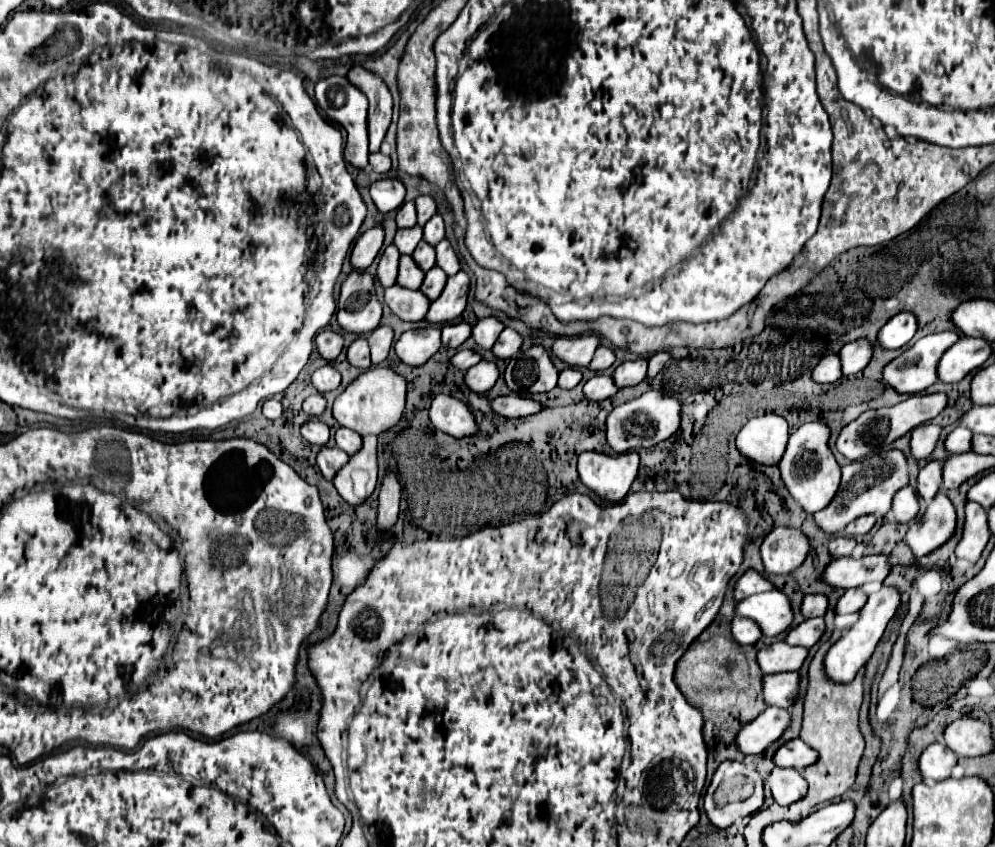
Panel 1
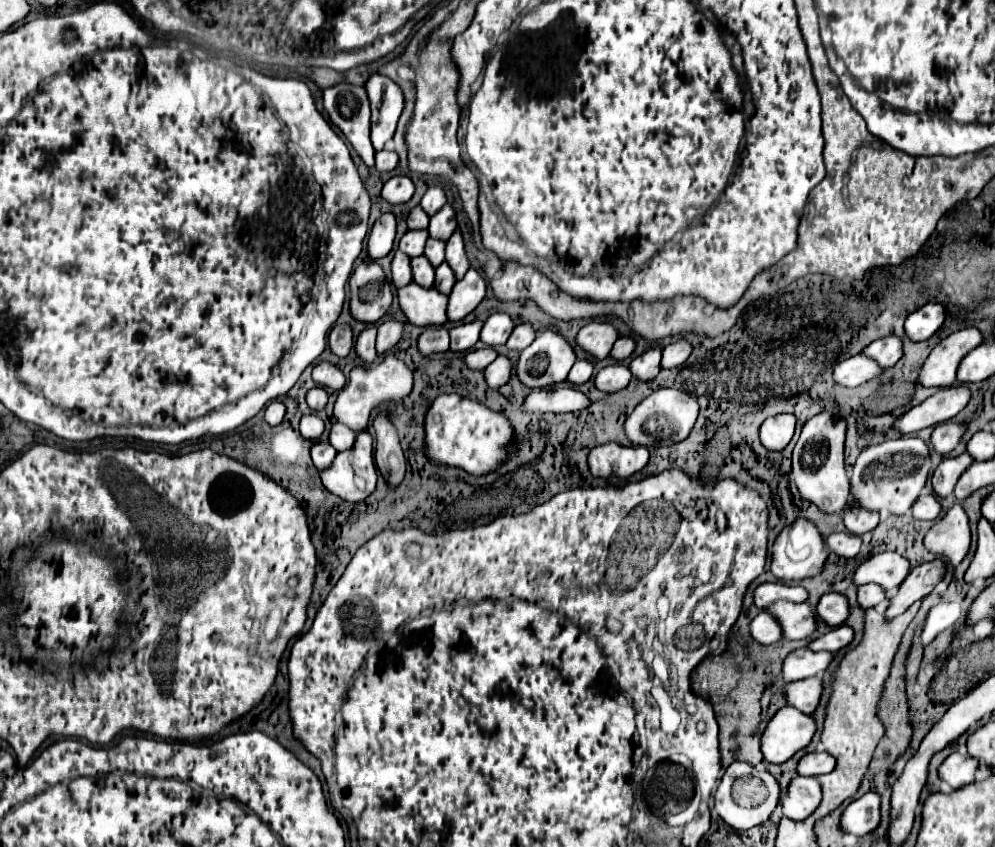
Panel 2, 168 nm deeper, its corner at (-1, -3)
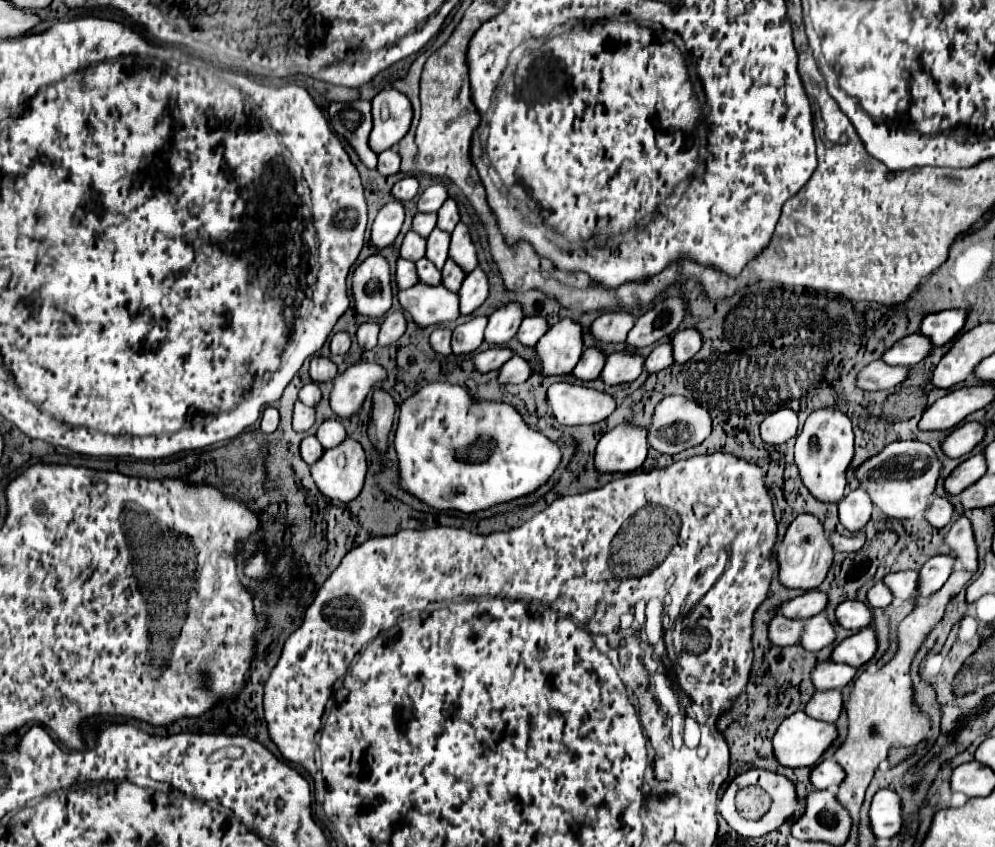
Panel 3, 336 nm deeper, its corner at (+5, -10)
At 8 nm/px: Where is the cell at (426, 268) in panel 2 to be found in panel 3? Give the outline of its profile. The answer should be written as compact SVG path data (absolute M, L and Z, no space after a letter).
M426 257L416 261L416 273L418 273L418 281L424 285L438 285L442 281L440 271L434 269L434 265L430 265L430 261Z

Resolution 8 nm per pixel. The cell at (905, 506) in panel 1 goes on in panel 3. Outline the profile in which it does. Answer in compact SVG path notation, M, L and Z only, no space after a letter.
M936 497L934 501L932 501L932 505L926 509L926 513L924 513L924 519L932 525L932 527L944 527L944 525L948 525L948 521L950 521L950 517L952 517L952 505L950 505L950 501L948 499L944 499L944 497Z

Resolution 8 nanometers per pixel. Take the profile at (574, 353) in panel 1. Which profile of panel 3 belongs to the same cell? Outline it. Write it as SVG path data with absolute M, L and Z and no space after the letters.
M602 313L590 325L590 335L596 341L618 345L626 341L626 335L632 327L634 327L634 317L630 313Z

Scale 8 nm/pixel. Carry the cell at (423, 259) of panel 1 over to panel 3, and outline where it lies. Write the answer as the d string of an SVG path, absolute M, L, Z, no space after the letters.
M434 229L428 237L426 257L436 265L436 269L442 269L442 265L448 259L448 243L450 243L450 233L444 233L440 229Z

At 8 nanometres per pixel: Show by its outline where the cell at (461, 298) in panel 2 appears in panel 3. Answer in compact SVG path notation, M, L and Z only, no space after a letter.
M476 267L470 275L466 275L458 291L458 297L460 297L460 315L470 315L484 303L484 299L488 297L488 277L480 267Z

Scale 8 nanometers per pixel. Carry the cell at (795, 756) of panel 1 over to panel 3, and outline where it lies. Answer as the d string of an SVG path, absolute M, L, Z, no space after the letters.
M826 759L822 763L818 763L812 771L810 771L810 783L814 785L814 789L828 789L828 787L838 787L842 783L844 777L844 769L832 761Z

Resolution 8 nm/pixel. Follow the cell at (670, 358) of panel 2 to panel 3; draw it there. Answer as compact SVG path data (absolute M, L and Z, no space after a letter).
M696 329L678 331L672 337L672 357L674 357L674 365L682 365L682 363L690 361L698 353L700 347L702 347L702 339L700 339L700 333Z

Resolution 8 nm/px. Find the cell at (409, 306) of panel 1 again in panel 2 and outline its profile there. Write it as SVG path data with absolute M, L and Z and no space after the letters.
M410 282L398 290L398 300L408 322L416 326L442 326L448 322L448 296L440 294L436 288L422 288Z

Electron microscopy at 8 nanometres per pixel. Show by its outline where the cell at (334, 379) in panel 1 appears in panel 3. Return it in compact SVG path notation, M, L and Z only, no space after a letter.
M312 357L310 377L314 383L328 383L336 377L336 365L326 357Z

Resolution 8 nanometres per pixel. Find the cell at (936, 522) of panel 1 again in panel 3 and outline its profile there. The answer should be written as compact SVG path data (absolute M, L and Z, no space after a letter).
M960 517L958 521L952 523L950 531L944 535L944 543L950 547L950 553L962 561L962 567L970 573L976 571L976 543L974 543L974 533L972 525L966 517Z

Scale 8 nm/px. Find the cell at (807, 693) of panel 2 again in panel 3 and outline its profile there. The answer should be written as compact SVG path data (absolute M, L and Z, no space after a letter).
M838 689L816 691L804 707L808 717L828 721L828 723L834 723L838 719L840 709L842 709L842 693Z

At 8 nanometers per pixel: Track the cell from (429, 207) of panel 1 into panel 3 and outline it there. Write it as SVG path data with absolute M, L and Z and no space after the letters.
M430 185L424 189L424 193L418 199L418 211L420 213L436 213L446 199L448 199L448 193L442 185Z

